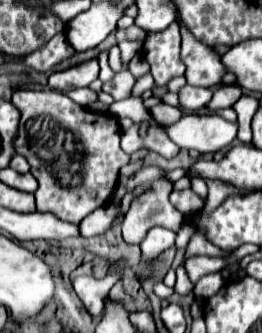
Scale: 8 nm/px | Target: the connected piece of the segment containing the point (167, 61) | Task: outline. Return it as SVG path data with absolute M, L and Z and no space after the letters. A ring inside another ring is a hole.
M175 22L163 32L147 32L141 54L149 62L151 74L155 78L153 96L161 100L169 92L167 82L175 76L185 74L185 64L181 60L179 24Z

